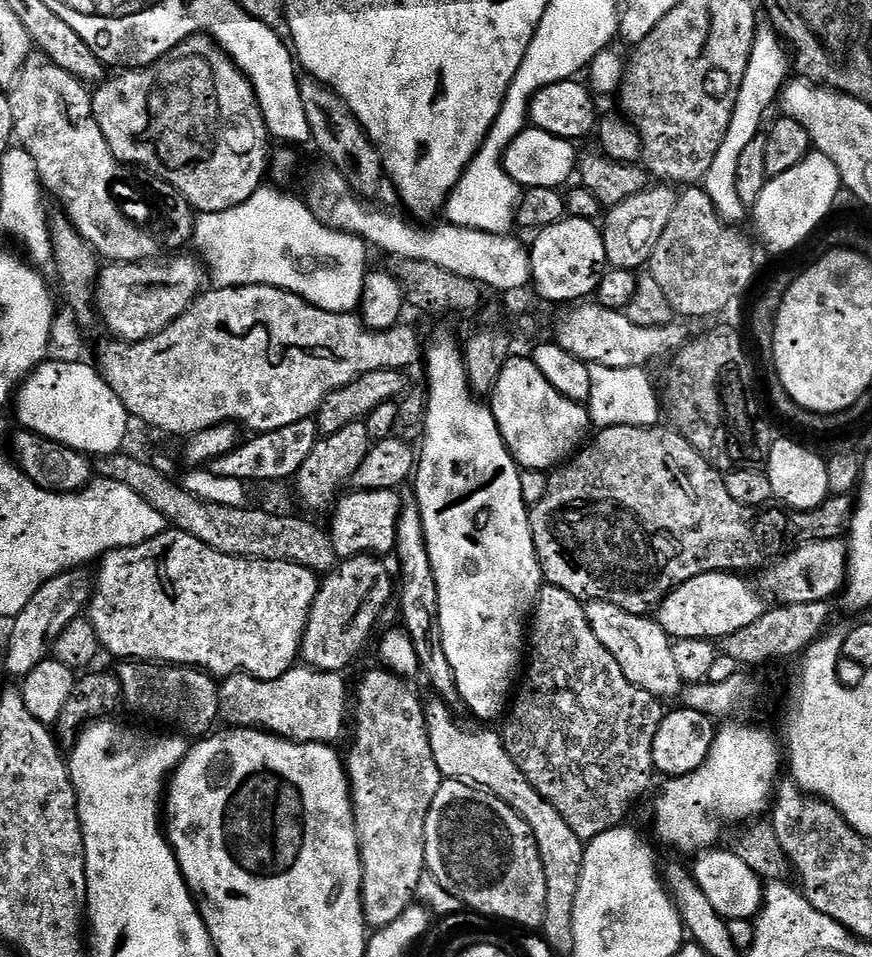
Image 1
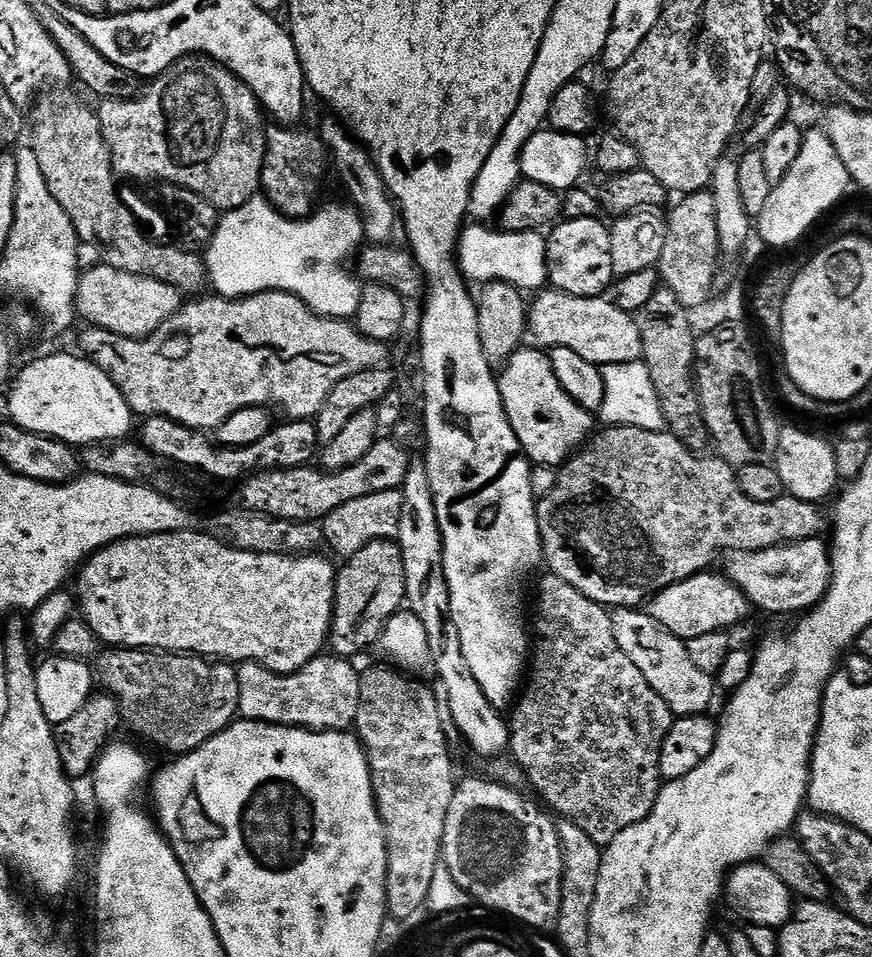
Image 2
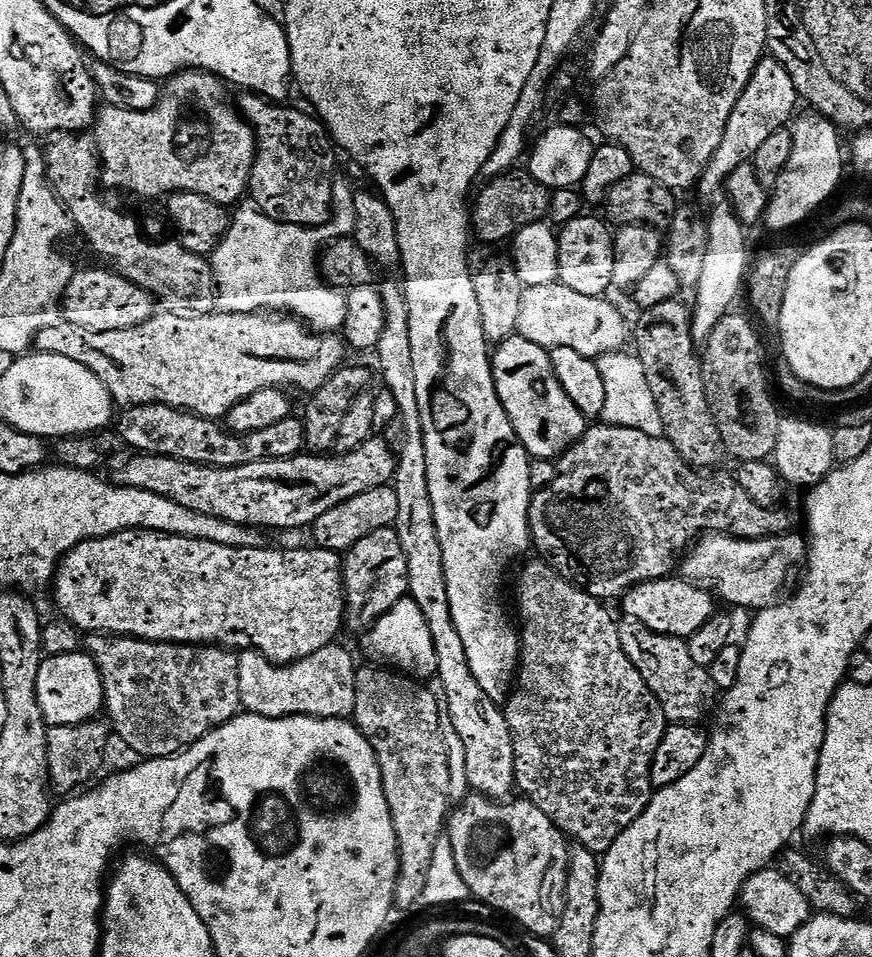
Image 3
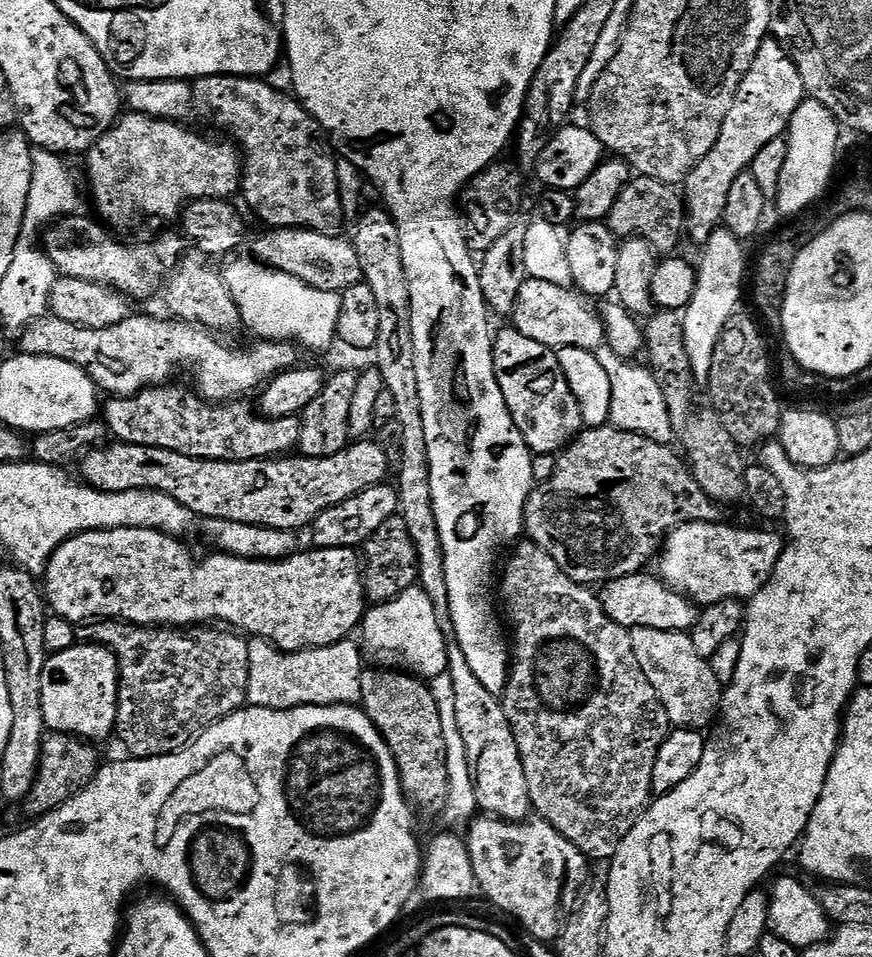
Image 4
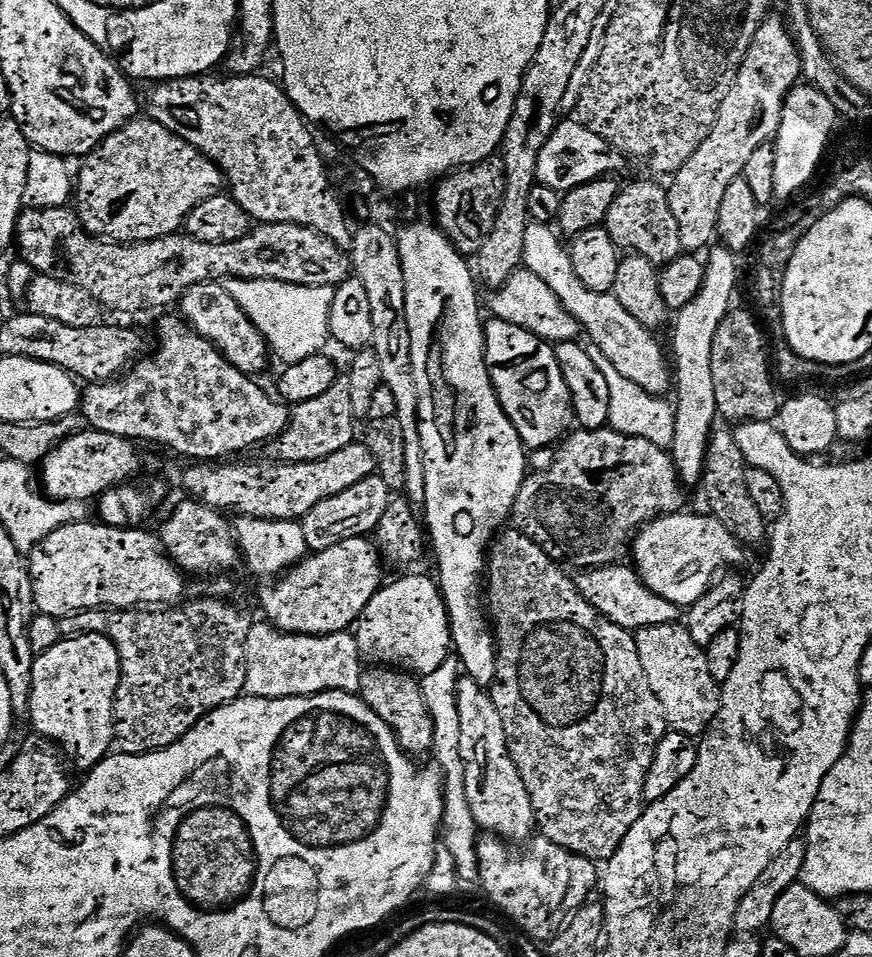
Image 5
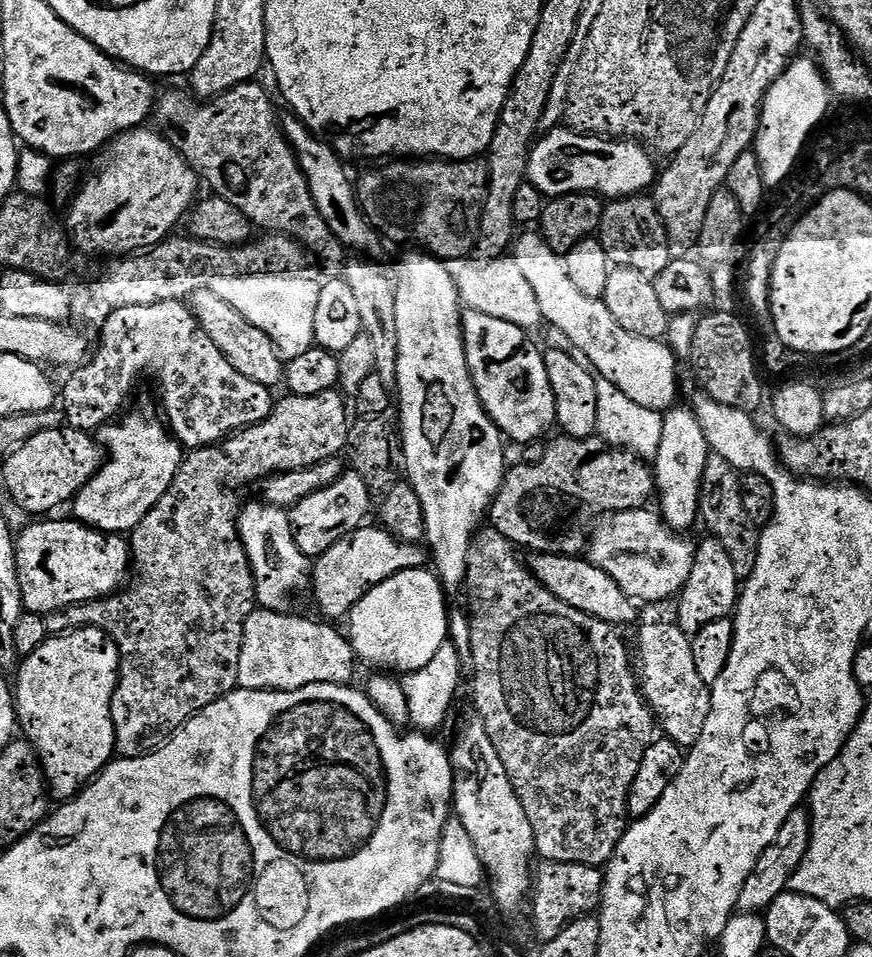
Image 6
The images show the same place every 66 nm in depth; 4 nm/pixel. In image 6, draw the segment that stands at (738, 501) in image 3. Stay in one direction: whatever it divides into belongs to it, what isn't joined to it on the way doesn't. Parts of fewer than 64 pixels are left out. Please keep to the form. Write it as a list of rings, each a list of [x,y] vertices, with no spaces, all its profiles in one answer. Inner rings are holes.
[[[567,434],[561,435],[561,437],[561,440],[556,440],[549,446],[544,460],[536,460],[533,464],[520,464],[517,468],[509,467],[505,471],[502,486],[498,494],[492,499],[490,524],[491,527],[497,528],[503,536],[510,538],[512,543],[521,549],[532,548],[531,550],[536,552],[559,552],[562,556],[579,556],[587,549],[590,543],[590,533],[597,521],[614,512],[628,512],[631,508],[643,508],[649,503],[647,500],[651,496],[653,499],[654,493],[657,491],[656,478],[649,461],[645,457],[637,456],[635,452],[623,446],[613,446],[599,435],[587,436],[585,440],[579,440],[576,436]]]

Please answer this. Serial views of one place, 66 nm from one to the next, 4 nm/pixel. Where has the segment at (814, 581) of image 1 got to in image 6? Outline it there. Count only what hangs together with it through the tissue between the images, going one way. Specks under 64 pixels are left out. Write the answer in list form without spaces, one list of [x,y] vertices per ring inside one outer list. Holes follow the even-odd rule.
[[[647,507],[631,508],[628,512],[614,512],[595,525],[586,549],[586,558],[594,565],[606,570],[622,586],[626,595],[637,602],[645,600],[648,604],[656,604],[659,600],[679,597],[691,578],[692,569],[696,565],[697,545],[687,540],[687,535],[676,531],[664,520],[659,511],[648,512]]]

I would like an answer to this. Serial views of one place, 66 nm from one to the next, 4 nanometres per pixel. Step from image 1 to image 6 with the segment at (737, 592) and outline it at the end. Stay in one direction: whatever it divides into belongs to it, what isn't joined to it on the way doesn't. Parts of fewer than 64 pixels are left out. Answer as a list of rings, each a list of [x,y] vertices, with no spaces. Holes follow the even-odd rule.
[[[536,552],[532,557],[532,572],[559,600],[613,626],[628,624],[635,618],[637,601],[626,595],[622,586],[606,570],[594,566],[583,555],[562,556],[559,552]]]

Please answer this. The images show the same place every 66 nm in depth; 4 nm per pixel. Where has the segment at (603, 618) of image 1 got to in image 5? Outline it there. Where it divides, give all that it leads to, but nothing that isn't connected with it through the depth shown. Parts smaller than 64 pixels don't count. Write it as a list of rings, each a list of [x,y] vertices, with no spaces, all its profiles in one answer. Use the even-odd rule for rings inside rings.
[[[680,622],[638,628],[634,635],[646,682],[650,682],[650,690],[654,690],[654,698],[662,706],[669,729],[693,738],[703,737],[718,714],[722,691],[714,674],[710,674],[707,651],[690,638],[687,627]]]

